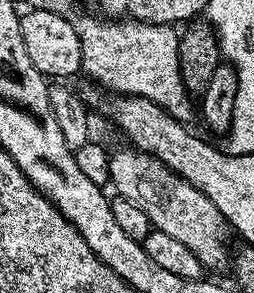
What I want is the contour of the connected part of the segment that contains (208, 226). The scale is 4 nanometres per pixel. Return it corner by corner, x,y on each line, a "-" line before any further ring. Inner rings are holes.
135,148
128,150
113,149
110,154
110,182
119,197
130,200
146,212
152,221
152,229
166,232
166,236
186,244
194,256
204,265
205,271
220,270
229,265
228,234
230,227
225,222
222,212
198,188
194,188
188,181
173,170
161,164
152,154
143,154

